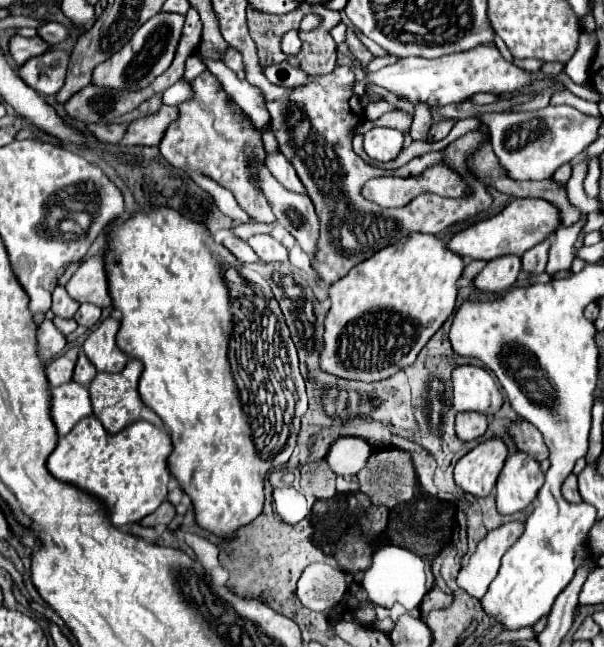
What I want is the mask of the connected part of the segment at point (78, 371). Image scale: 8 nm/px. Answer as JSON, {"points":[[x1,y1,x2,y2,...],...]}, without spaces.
{"points":[[81,352,79,354,79,360,77,360,77,366,75,366,75,372,73,372,73,382,81,384,81,386,89,386,89,382,95,378,95,374,97,374,95,366]]}

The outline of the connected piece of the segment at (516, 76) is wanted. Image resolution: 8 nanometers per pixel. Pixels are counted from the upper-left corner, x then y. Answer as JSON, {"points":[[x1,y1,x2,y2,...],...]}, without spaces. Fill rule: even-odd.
{"points":[[481,44,477,48,471,48,469,52,459,52,453,56,441,56,441,58,401,58,391,66,385,66,373,74,369,74,365,80,355,84,355,92,363,94,363,88,367,84,383,86,391,92,395,92,401,98,417,102,427,102,429,106,445,106,451,102,463,102,469,96,477,92,493,92,495,95,503,95,503,92,515,92,527,84,531,84,533,78,525,74,515,64,507,62,495,44]]}

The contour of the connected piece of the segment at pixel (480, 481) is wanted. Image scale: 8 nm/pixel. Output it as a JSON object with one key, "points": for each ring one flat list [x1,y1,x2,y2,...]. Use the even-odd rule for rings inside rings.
{"points":[[497,436,487,438,485,442,477,444,455,466,457,486,473,494,475,498,489,496,507,460,507,454,509,454,507,444]]}

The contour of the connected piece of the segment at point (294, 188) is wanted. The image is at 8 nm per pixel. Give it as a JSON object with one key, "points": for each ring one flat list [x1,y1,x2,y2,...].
{"points":[[279,152,279,154,267,154,267,160,265,160,265,166,269,168,269,172,277,178,277,182,289,190,289,192,301,192,303,196,307,196,305,192,305,186,301,184,295,168,289,164,289,160]]}

